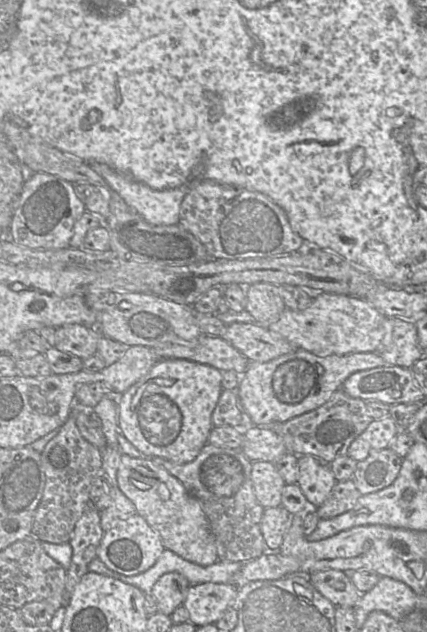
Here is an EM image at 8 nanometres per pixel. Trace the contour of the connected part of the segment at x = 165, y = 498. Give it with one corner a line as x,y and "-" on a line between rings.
122,454
117,482
121,492
134,504
136,514
159,534
165,549
201,566
218,560
214,538
199,502
165,469
154,465
150,458
136,459

